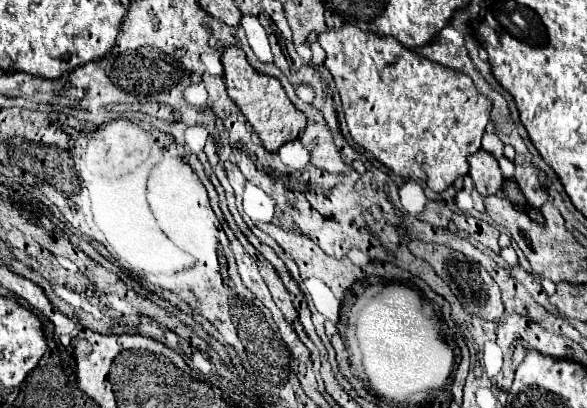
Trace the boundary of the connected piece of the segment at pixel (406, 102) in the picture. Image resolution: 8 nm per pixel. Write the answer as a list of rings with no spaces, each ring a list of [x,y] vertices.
[[[342,24],[340,28],[318,34],[318,44],[326,52],[324,64],[334,76],[348,130],[358,146],[374,154],[394,174],[424,180],[434,192],[450,188],[456,178],[468,174],[468,156],[480,150],[480,138],[490,120],[492,102],[476,90],[464,72],[432,64],[418,52],[404,48],[396,38],[362,32],[352,24]]]

